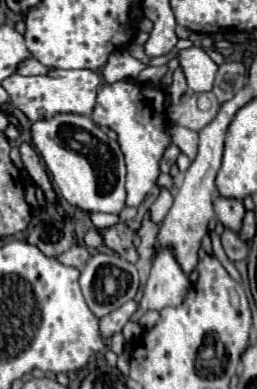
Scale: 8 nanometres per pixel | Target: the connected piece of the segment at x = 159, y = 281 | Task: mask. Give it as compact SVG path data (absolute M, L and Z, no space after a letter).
M159 249L159 253L153 259L151 275L145 283L143 299L139 301L139 307L133 315L133 321L151 309L161 311L163 307L181 305L189 287L191 287L191 281L181 271L181 267L177 267L173 251L171 249Z

